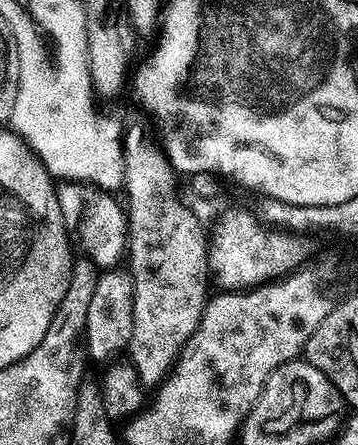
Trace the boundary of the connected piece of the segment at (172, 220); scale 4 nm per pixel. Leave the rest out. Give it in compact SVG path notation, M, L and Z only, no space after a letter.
M134 128L131 132L129 129L125 133L124 193L130 198L128 271L134 278L128 360L146 390L157 389L173 373L179 357L202 323L208 299L206 283L212 280L208 236L206 240L201 222L178 201L174 193L176 173L163 153L155 145L154 148L140 129Z

